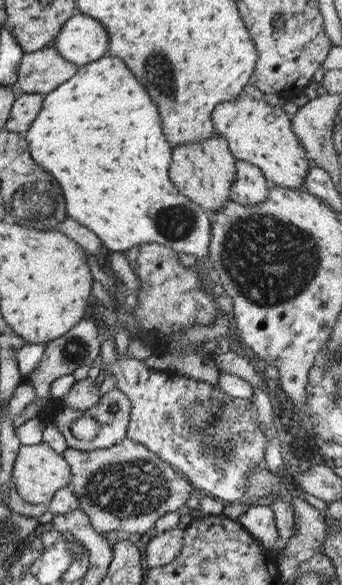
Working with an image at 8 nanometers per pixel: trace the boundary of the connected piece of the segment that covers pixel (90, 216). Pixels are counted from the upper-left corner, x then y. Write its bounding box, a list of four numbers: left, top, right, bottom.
[23,53,211,272]

